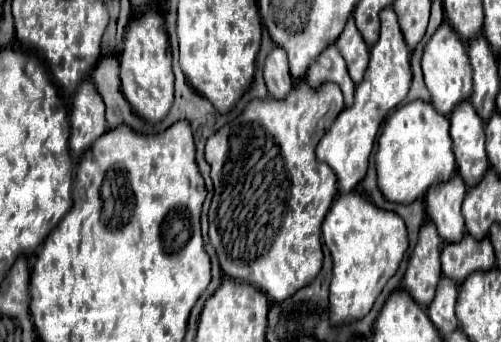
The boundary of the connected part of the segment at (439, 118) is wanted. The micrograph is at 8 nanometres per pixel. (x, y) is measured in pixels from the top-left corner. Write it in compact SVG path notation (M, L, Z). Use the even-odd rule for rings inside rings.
M413 100L399 110L395 110L381 132L377 154L375 154L377 186L385 200L411 204L423 198L433 184L447 182L455 176L455 156L451 150L449 118L439 114L433 104L423 100Z

